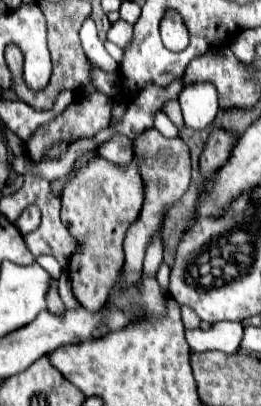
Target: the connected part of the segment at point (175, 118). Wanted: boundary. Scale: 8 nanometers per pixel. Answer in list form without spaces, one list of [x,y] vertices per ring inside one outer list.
[[[177,98],[165,102],[163,108],[161,108],[161,112],[165,112],[165,114],[171,118],[171,122],[173,122],[179,130],[183,128],[183,116],[181,116],[181,108],[179,108],[179,100],[177,100]]]

